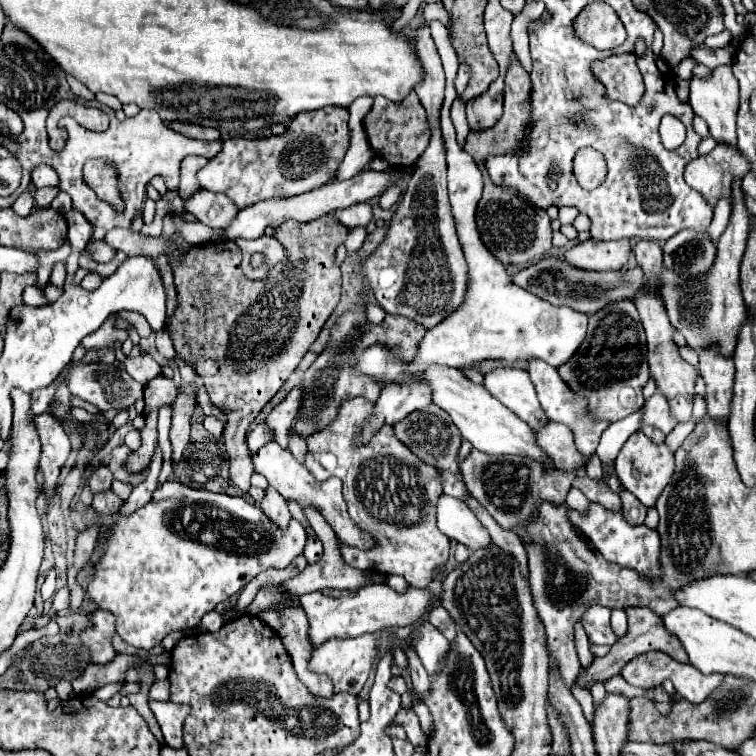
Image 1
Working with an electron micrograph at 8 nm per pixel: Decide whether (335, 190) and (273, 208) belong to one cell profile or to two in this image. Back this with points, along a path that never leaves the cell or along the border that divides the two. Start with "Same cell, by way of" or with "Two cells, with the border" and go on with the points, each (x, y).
Same cell, by way of (304, 207)

